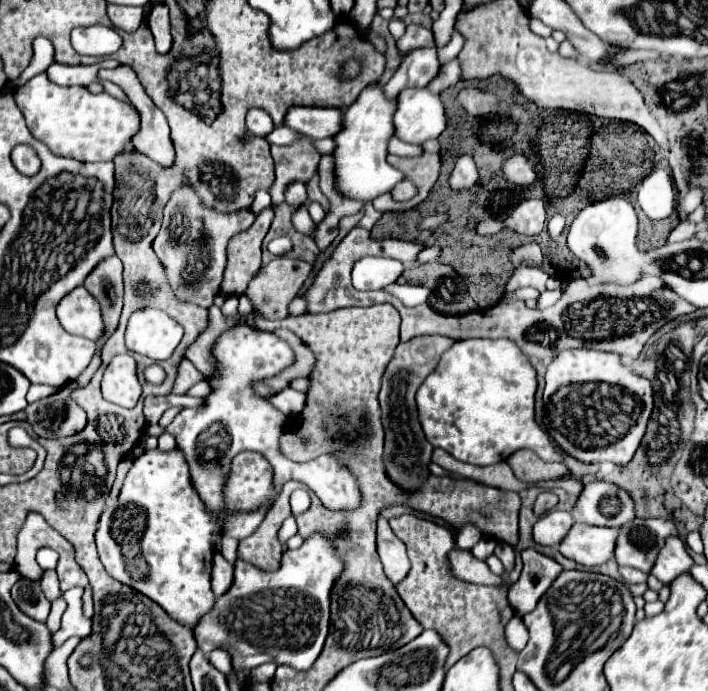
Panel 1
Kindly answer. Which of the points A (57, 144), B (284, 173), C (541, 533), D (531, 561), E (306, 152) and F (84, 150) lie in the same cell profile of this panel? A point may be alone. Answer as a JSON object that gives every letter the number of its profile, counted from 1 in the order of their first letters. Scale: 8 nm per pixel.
{"A":1,"B":2,"C":3,"D":4,"E":2,"F":1}

